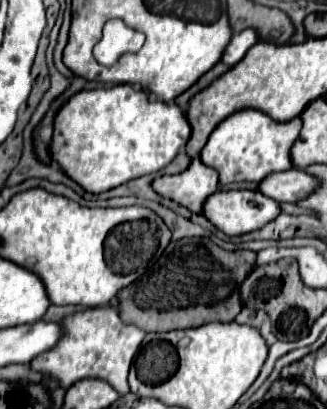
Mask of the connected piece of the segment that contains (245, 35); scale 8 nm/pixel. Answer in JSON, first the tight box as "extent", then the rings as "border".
{"extent":[222,29,260,67],"border":[[[244,29],[240,33],[236,33],[232,37],[232,41],[228,43],[224,55],[222,55],[222,61],[228,65],[228,67],[234,67],[236,63],[240,63],[244,59],[244,55],[248,53],[248,49],[252,45],[256,45],[260,39],[258,39],[258,33],[256,31],[250,31],[250,29]]]}

